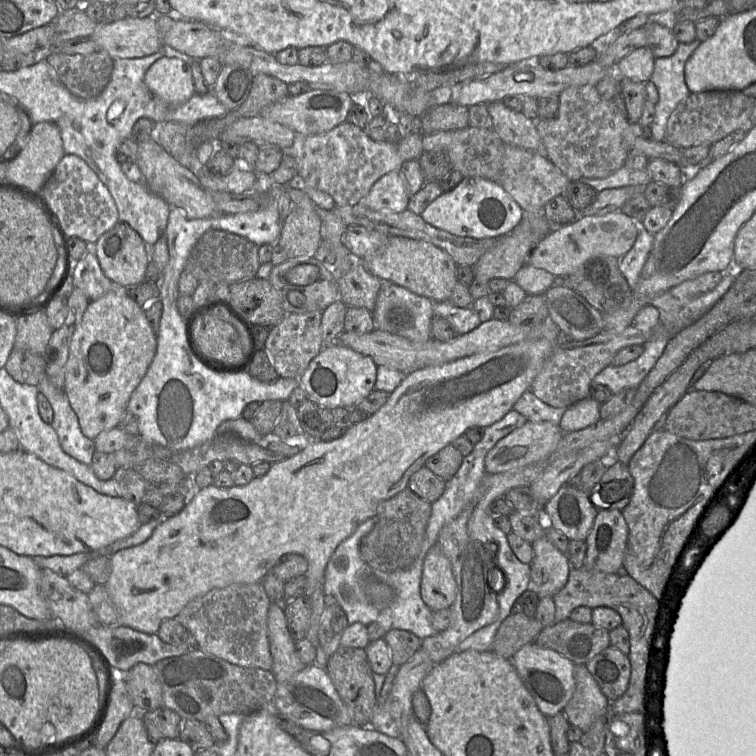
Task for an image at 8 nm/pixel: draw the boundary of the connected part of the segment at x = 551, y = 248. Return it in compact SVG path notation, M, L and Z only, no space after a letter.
M621 210L596 216L579 216L566 225L553 228L532 250L527 264L544 269L555 277L567 277L595 256L621 258L632 248L638 234L639 223Z

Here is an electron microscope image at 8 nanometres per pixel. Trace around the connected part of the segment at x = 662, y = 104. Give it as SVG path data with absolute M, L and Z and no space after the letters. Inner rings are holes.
M695 39L690 43L679 43L670 57L656 58L650 81L657 87L659 101L655 104L655 117L649 126L649 137L655 141L664 141L668 119L677 105L687 98L688 89L684 68L686 61L702 42Z

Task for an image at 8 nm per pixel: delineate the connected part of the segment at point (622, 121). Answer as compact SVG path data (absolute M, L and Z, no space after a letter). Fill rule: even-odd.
M594 85L567 88L559 99L555 118L535 120L547 158L571 181L605 178L621 168L634 139L640 135L639 125L629 122L613 100L603 99Z

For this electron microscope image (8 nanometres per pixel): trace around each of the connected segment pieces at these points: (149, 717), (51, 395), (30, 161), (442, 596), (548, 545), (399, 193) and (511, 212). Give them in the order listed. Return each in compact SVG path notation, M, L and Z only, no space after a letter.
M162 706L153 711L141 713L149 739L158 743L163 739L179 737L183 719L173 710Z
M45 369L45 376L41 379L37 388L40 393L42 393L50 402L53 412L54 412L54 419L51 423L51 426L55 429L59 443L63 451L68 454L69 456L73 457L74 459L78 460L79 462L91 465L93 454L95 452L95 442L92 439L87 438L81 431L80 424L78 417L70 405L69 399L64 391L64 389L59 389L55 387L46 376L46 369Z
M47 121L37 123L22 153L7 164L4 181L42 191L64 155L58 126Z
M435 544L427 552L421 575L420 595L432 612L451 608L457 584L451 563Z
M546 534L532 543L532 549L531 587L539 598L553 597L567 583L571 569L569 559Z
M399 171L379 178L358 203L374 211L402 212L408 209L411 195Z
M464 178L454 189L444 191L420 214L428 224L451 234L474 239L497 238L509 234L524 217L524 210L498 183L486 178Z

